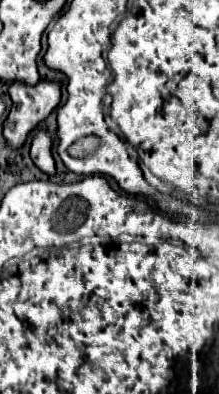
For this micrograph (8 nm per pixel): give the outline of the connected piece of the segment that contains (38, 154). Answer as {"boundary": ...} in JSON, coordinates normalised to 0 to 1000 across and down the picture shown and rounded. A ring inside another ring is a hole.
{"boundary":[[[174,332],[146,353],[146,373],[137,373],[137,393],[155,419],[210,439],[210,444],[247,444],[256,424],[247,424],[247,398],[237,398],[237,358],[201,332]]]}

